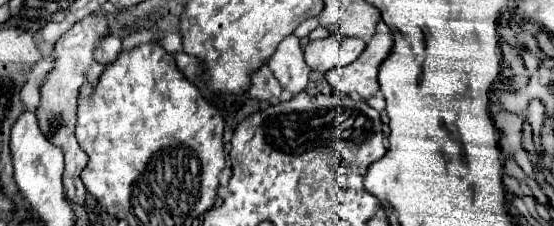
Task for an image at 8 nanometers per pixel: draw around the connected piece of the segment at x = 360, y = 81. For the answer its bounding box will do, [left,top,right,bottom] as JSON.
[325,34,393,98]

